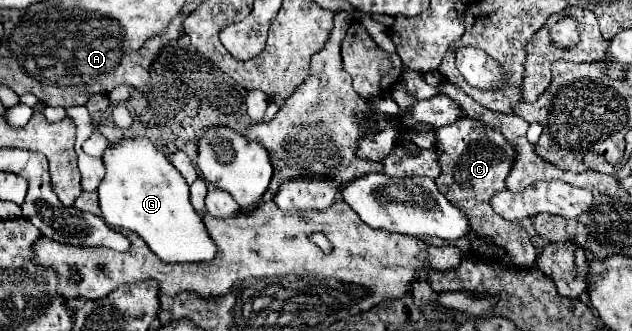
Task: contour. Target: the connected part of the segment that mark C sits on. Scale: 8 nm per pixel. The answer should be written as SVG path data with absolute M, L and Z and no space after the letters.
M462 117L460 121L454 121L452 125L444 125L436 129L436 153L440 161L440 177L436 179L438 191L462 213L466 213L470 227L488 239L494 239L498 245L506 247L508 255L514 259L516 267L530 269L536 261L536 247L530 241L530 235L526 229L518 223L506 221L490 205L490 197L496 191L504 191L504 179L512 167L514 161L514 147L490 127L482 125L480 121Z

